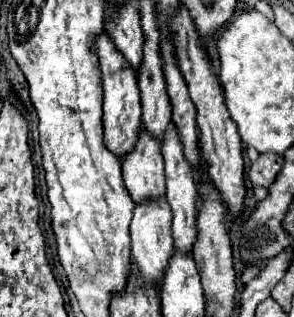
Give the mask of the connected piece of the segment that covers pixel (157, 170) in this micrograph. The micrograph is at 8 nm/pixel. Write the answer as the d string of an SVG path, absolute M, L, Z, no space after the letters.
M141 130L135 150L123 160L123 180L137 204L143 200L159 200L167 192L161 144L145 130Z

